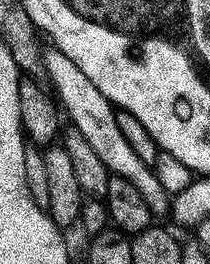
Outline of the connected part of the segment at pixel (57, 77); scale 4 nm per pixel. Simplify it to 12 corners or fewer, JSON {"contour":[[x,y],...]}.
{"contour":[[57,50],[46,76],[69,123],[156,218],[172,197],[124,138],[114,105]]}

